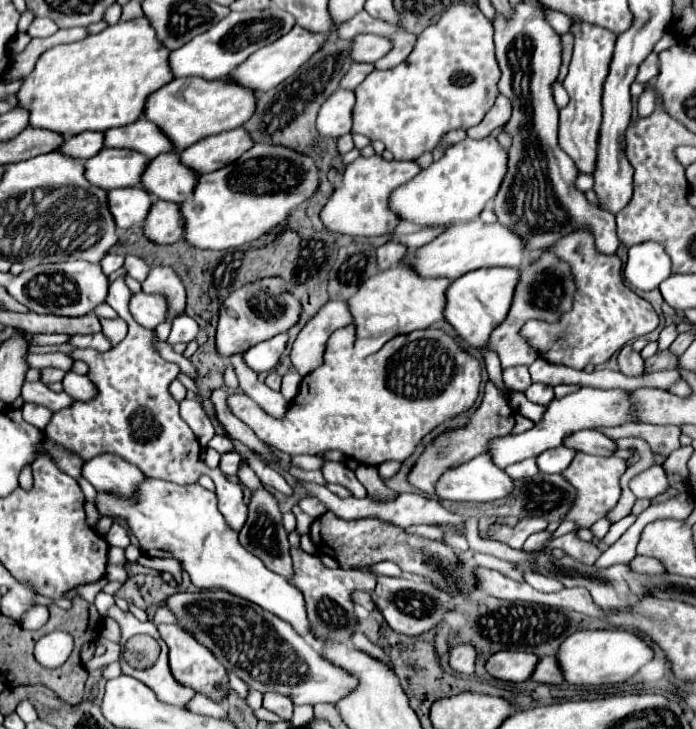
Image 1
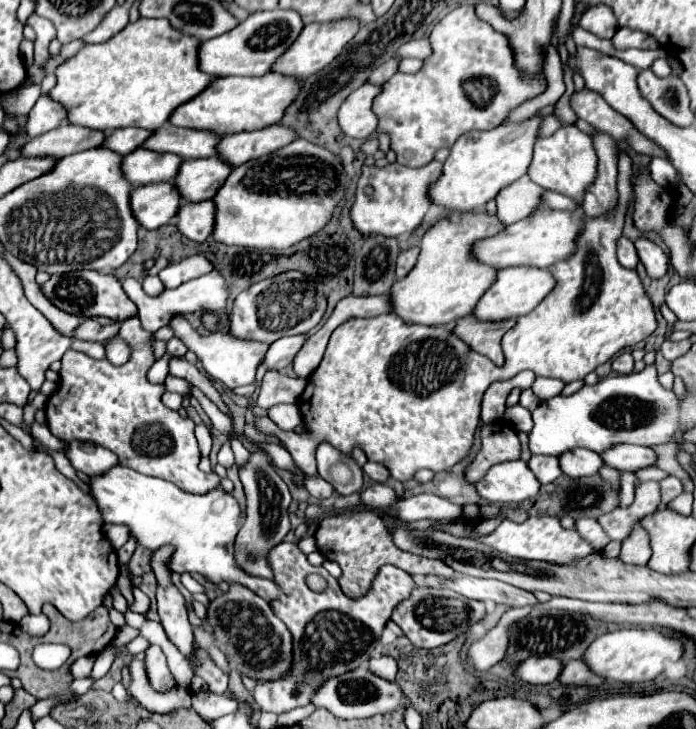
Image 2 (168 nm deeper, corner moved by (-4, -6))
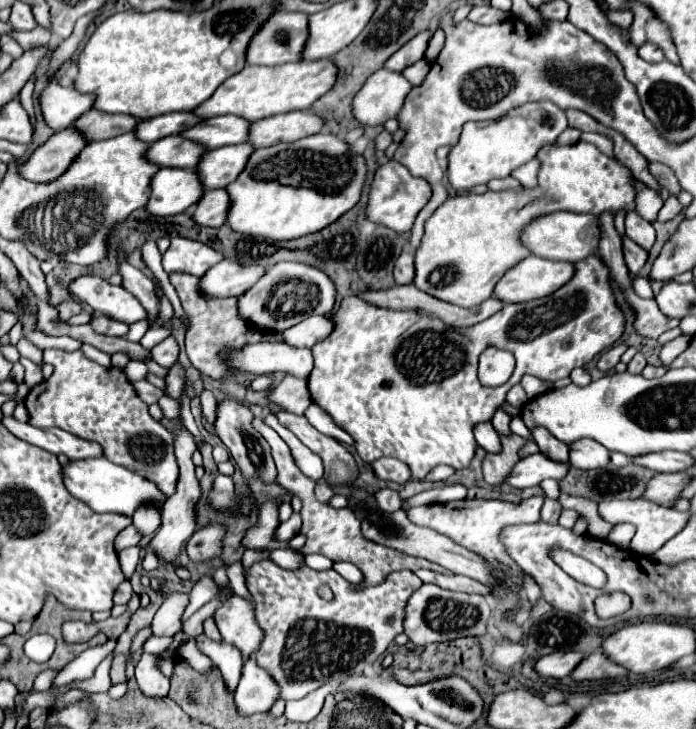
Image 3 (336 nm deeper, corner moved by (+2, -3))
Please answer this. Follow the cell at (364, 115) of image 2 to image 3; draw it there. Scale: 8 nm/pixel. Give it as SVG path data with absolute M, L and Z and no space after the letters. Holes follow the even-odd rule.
M380 69L368 77L366 85L354 97L354 117L362 125L382 125L400 113L410 89L412 85L402 73Z

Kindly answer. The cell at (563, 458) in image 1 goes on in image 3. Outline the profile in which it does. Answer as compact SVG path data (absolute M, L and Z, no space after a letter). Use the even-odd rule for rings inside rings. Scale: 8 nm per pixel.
M582 439L570 445L570 465L578 469L598 469L610 463L610 451L598 441Z

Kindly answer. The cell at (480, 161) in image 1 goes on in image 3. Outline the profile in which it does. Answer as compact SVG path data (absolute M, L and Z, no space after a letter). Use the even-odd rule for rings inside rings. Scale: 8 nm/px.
M552 101L526 103L496 121L466 123L460 141L448 155L448 179L454 189L472 189L490 179L508 177L516 167L536 157L540 147L550 145L568 127L566 111Z

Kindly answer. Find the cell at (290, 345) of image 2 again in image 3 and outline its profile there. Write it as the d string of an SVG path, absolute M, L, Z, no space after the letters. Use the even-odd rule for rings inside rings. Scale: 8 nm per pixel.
M314 315L294 325L292 329L286 329L282 335L284 335L284 341L292 347L312 347L316 345L316 341L322 341L324 337L328 337L332 329L334 329L334 323L330 315Z

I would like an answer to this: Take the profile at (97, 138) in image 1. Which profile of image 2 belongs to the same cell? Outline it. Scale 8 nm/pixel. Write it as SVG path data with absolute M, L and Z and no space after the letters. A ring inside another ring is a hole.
M120 128L114 132L106 132L106 144L104 148L110 148L112 152L118 152L120 156L130 154L136 150L152 132L142 130L142 128Z

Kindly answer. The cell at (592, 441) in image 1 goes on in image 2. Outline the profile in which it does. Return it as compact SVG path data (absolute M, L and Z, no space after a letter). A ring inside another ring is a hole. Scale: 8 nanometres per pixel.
M616 444L614 448L600 454L604 464L616 470L638 470L652 466L656 462L656 454L652 448L646 446L632 446L632 444Z

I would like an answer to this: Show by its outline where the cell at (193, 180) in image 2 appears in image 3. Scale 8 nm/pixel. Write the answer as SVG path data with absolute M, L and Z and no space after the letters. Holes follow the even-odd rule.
M228 145L224 149L212 149L204 153L198 163L198 173L206 189L218 189L230 185L238 175L240 169L248 163L250 153L254 153L252 145Z

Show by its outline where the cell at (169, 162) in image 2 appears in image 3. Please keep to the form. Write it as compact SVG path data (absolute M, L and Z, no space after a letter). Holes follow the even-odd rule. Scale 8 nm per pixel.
M164 137L150 145L148 157L162 165L162 167L180 167L180 169L194 169L196 161L200 161L200 145L192 145L192 141L184 141L184 137Z

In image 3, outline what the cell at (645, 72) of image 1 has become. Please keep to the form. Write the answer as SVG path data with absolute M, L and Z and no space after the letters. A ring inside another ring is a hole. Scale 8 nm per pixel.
M644 43L644 45L638 49L638 53L640 53L640 57L642 57L644 61L650 61L650 63L664 61L662 49L660 49L658 45L654 45L654 43Z

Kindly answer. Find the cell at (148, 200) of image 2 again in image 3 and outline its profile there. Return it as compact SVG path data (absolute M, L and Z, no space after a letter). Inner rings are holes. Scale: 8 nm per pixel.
M162 167L152 179L152 193L146 209L158 217L176 215L196 205L204 191L200 177L196 177L196 169Z

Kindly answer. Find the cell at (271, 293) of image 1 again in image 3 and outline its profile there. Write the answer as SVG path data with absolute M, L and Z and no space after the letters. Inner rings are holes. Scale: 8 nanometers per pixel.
M286 261L268 269L268 273L252 289L240 295L238 305L240 305L242 319L246 319L248 323L260 329L280 333L284 329L294 327L296 323L304 321L310 315L330 313L334 301L336 301L336 287L324 271L304 263Z

